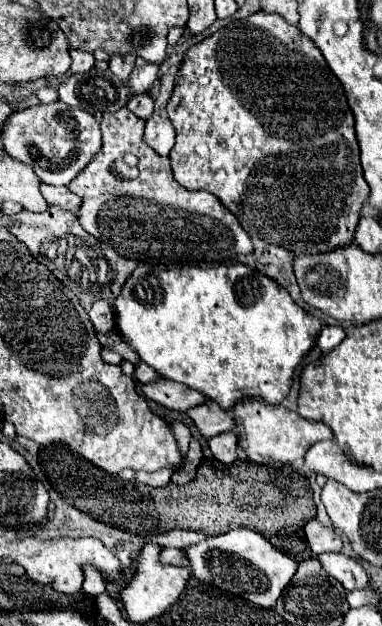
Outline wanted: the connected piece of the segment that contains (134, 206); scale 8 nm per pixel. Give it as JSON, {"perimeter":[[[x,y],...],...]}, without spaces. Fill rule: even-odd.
{"perimeter":[[[127,106],[103,114],[103,146],[87,164],[87,170],[77,174],[69,184],[69,190],[83,198],[77,212],[81,226],[97,240],[109,244],[117,254],[137,258],[139,264],[159,270],[167,270],[169,266],[205,266],[209,262],[221,262],[231,254],[249,254],[253,244],[237,218],[215,194],[207,194],[205,190],[183,190],[171,174],[169,158],[159,156],[145,142],[143,132],[145,120],[135,116]],[[125,152],[135,154],[139,160],[137,180],[123,180],[111,170],[111,156],[123,156]]]}

